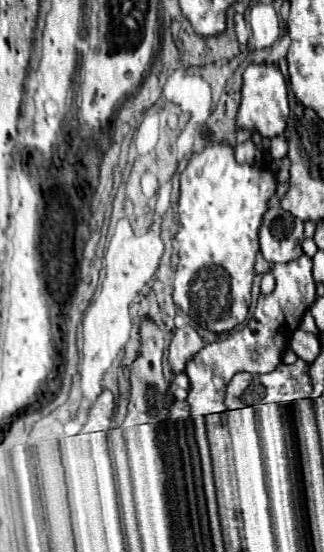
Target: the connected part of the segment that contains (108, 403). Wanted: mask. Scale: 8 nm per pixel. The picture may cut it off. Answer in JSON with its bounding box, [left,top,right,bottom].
[83,391,115,431]

